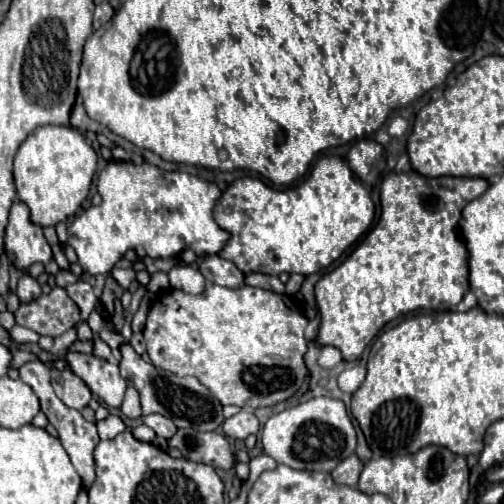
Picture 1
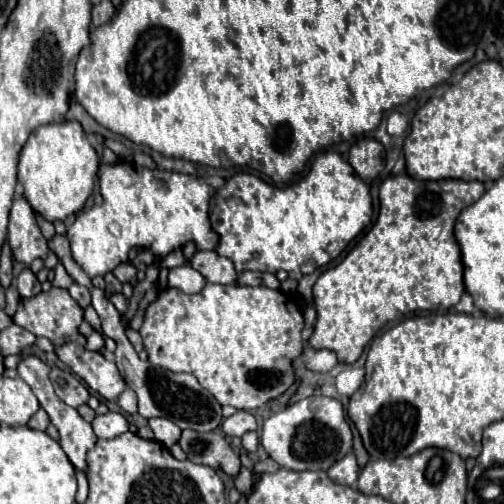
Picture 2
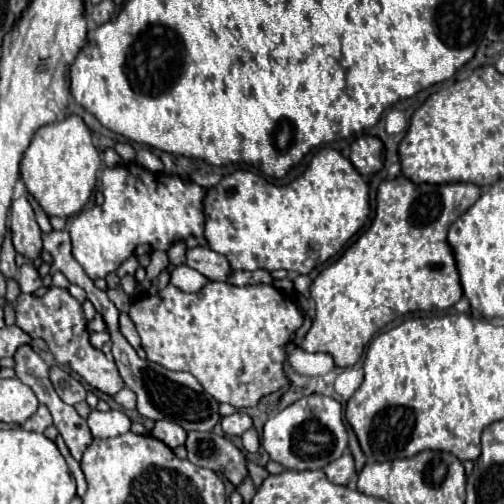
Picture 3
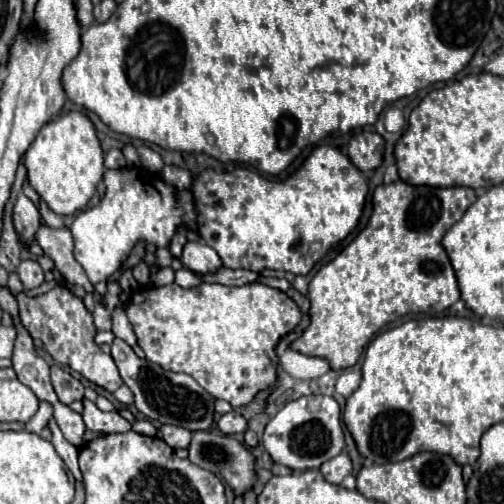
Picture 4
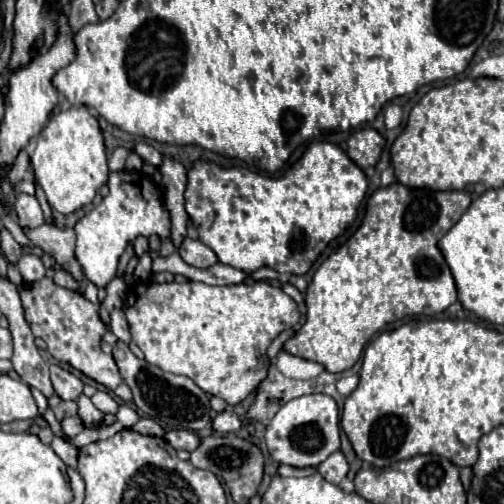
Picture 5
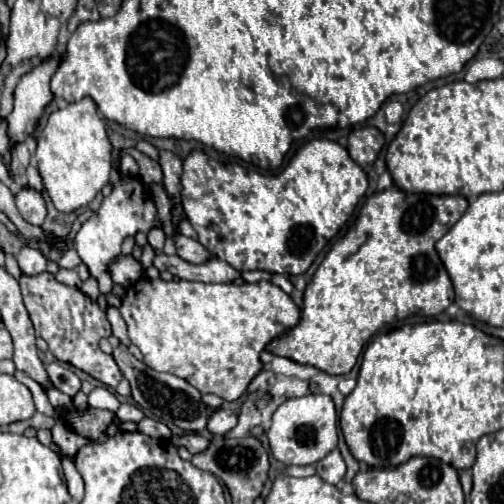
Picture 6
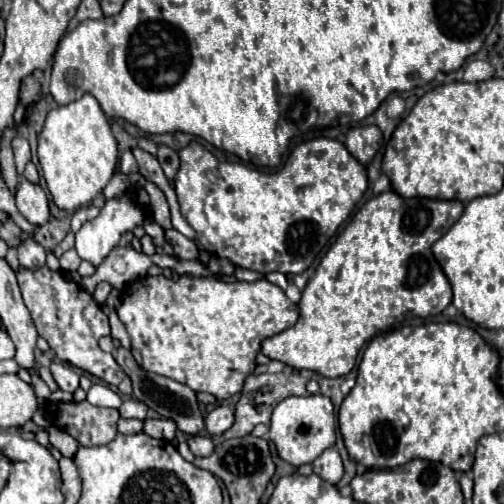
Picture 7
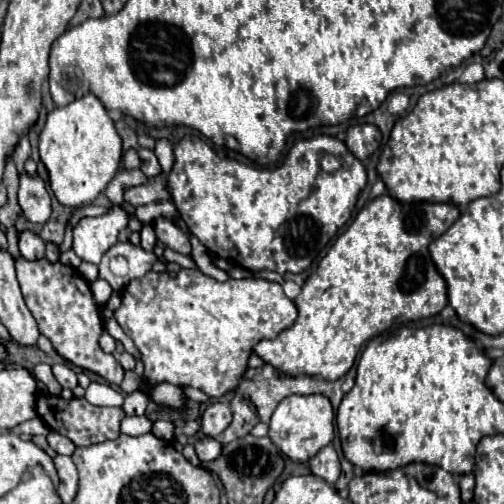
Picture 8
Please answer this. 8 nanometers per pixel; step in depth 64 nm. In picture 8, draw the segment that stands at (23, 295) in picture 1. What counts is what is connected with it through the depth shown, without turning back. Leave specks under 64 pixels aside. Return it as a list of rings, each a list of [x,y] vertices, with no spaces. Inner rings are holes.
[[[22,232],[20,236],[20,254],[24,256],[24,260],[42,260],[44,258],[44,242],[32,234],[32,232]]]

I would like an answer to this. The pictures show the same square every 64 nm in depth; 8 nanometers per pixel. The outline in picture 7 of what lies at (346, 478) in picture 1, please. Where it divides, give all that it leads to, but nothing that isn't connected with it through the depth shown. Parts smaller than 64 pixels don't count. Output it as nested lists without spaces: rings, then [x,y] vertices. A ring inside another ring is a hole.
[[[328,448],[322,456],[318,456],[312,462],[312,468],[314,468],[314,474],[318,474],[322,480],[330,484],[338,484],[344,474],[344,466],[336,448]]]

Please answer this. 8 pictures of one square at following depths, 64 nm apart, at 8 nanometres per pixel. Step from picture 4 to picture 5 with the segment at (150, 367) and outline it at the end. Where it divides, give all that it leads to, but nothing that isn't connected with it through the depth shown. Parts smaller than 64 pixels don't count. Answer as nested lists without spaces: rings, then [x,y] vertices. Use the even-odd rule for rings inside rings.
[[[116,342],[112,356],[120,368],[120,376],[124,378],[124,382],[130,386],[134,394],[134,404],[144,412],[144,416],[160,422],[162,426],[184,428],[192,432],[200,432],[212,424],[210,396],[200,386],[196,386],[194,380],[190,380],[188,376],[164,372],[148,364],[146,360],[138,360],[128,348],[128,344],[124,342]]]

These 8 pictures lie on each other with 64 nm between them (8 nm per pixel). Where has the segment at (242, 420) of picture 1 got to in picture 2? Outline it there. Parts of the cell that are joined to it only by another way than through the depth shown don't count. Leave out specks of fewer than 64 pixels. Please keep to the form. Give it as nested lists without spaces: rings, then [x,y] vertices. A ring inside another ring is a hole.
[[[238,410],[234,416],[224,418],[222,422],[222,430],[226,436],[244,436],[246,432],[256,430],[256,418],[252,416],[252,412],[246,410]]]

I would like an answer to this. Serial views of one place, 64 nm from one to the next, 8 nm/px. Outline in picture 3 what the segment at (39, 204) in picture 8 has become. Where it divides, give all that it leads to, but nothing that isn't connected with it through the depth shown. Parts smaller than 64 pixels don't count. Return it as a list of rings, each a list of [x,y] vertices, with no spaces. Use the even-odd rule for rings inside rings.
[[[20,196],[12,202],[10,232],[12,244],[18,254],[22,254],[28,260],[34,260],[42,254],[42,232],[34,220],[34,212],[26,196]]]

